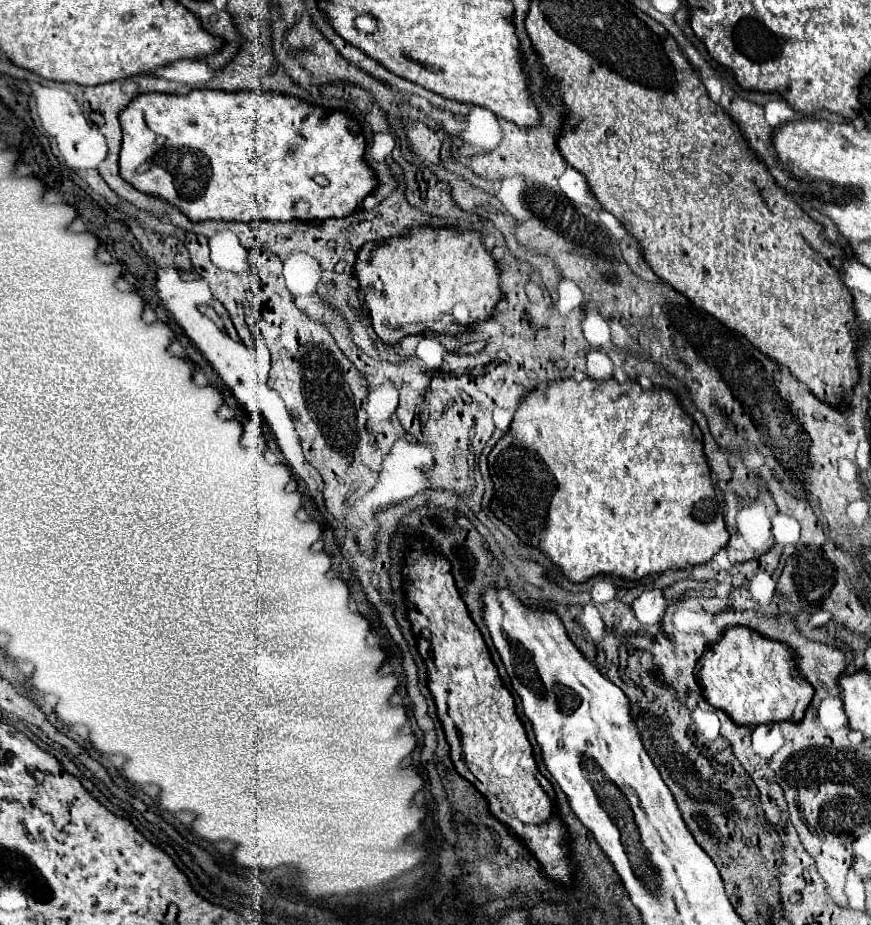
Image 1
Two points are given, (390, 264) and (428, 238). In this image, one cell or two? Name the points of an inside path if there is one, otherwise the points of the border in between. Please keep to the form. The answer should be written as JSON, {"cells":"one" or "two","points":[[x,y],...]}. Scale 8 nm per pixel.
{"cells":"one","points":[[401,247]]}

